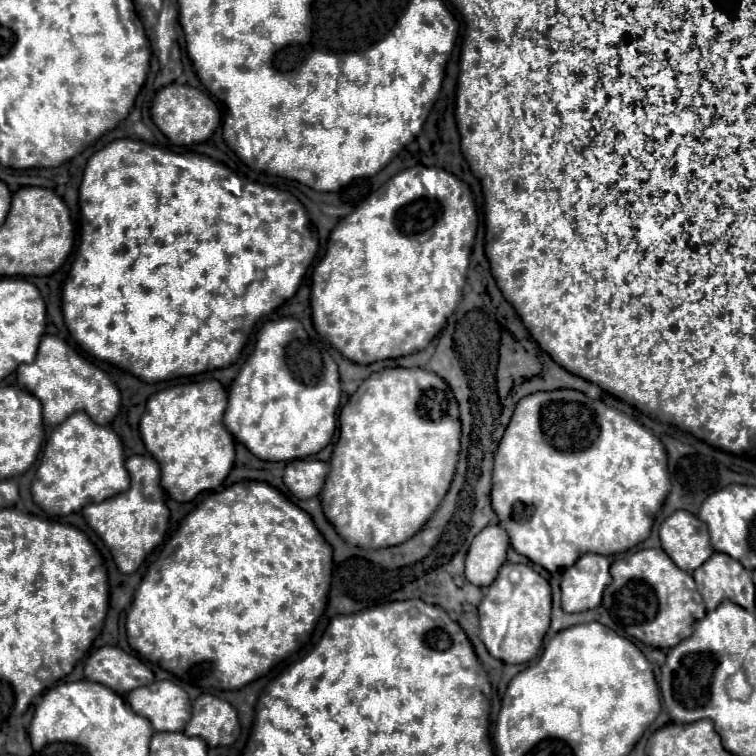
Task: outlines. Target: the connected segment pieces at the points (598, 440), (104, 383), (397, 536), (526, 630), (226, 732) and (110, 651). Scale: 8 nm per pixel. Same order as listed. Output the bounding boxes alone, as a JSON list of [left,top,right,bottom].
[[491,389,671,573],[17,335,121,427],[321,367,459,549],[479,563,551,663],[185,695,239,747],[85,645,155,695]]

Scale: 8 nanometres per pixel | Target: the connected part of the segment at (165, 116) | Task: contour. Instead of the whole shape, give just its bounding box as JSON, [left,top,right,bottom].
[151,83,221,145]

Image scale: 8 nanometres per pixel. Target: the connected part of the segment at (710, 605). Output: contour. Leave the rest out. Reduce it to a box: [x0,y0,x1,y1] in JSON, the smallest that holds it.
[693,553,755,613]

